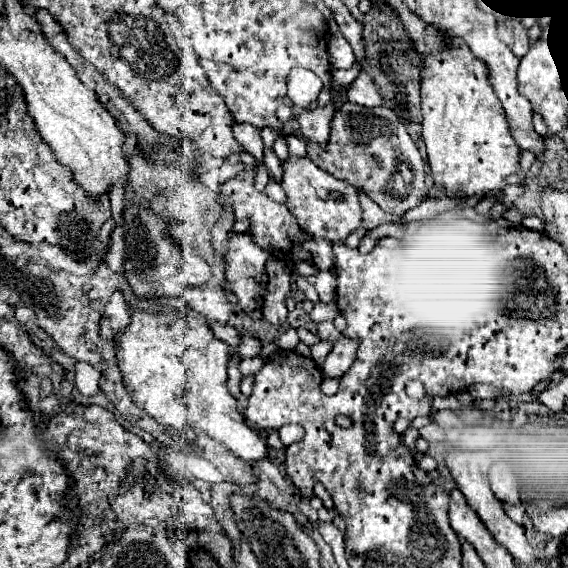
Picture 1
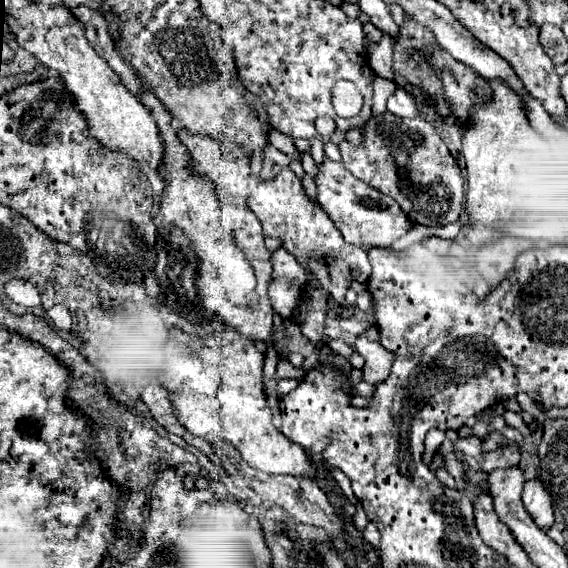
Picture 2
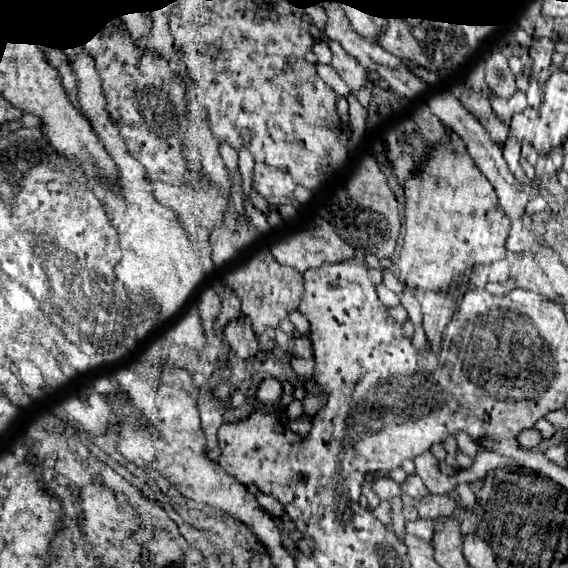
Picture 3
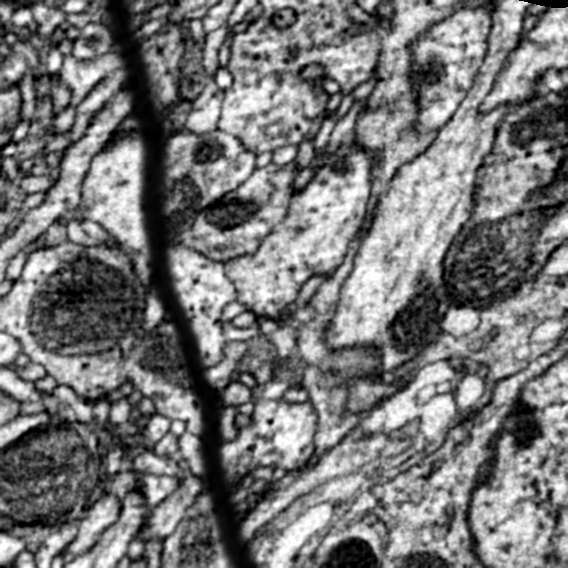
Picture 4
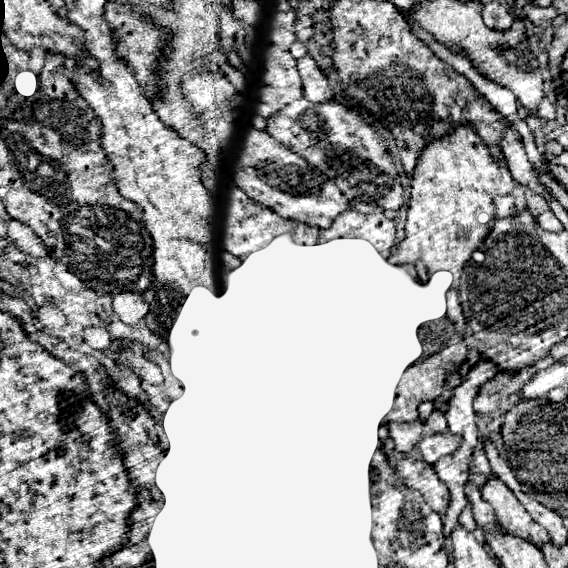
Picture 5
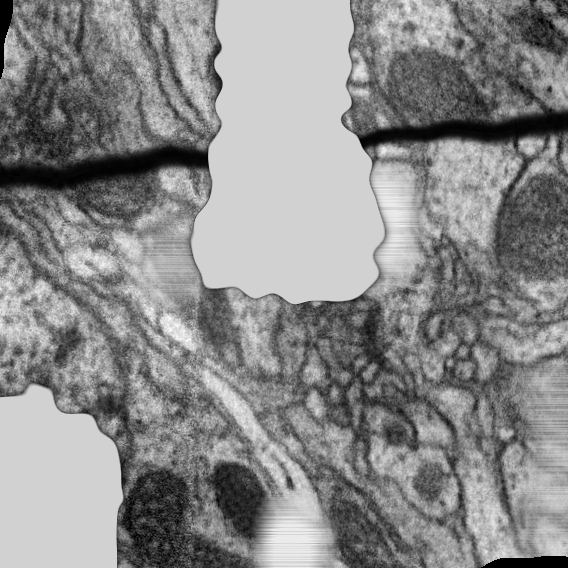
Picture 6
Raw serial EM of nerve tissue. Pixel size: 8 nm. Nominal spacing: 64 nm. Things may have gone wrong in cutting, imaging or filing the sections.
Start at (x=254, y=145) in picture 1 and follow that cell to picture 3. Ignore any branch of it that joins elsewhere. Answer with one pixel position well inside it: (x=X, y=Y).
(x=247, y=163)

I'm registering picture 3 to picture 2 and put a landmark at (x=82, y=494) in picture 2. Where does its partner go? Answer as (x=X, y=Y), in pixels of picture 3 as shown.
(x=8, y=509)

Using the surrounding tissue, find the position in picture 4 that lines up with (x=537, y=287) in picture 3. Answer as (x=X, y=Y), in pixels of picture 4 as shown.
(x=50, y=242)

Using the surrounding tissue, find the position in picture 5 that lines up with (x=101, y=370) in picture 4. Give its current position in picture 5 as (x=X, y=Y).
(x=497, y=349)

